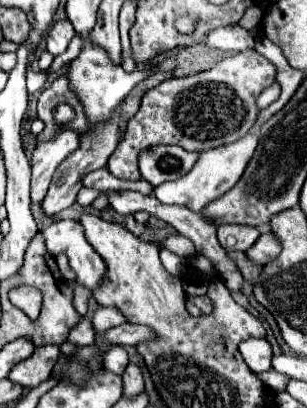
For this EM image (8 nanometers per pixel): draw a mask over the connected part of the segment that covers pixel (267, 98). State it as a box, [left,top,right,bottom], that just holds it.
[257,83,279,111]

